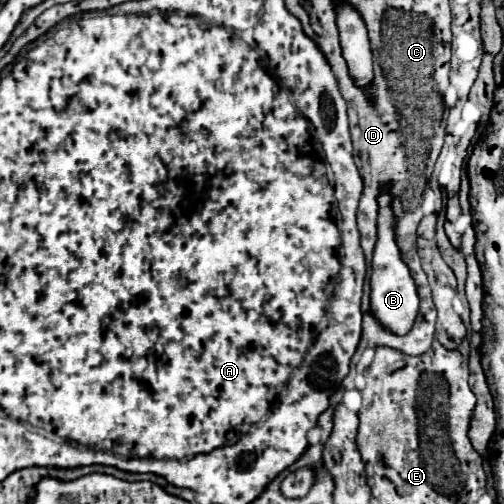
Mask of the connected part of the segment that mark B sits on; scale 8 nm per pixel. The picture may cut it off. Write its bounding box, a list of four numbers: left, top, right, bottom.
[371,192,419,336]

